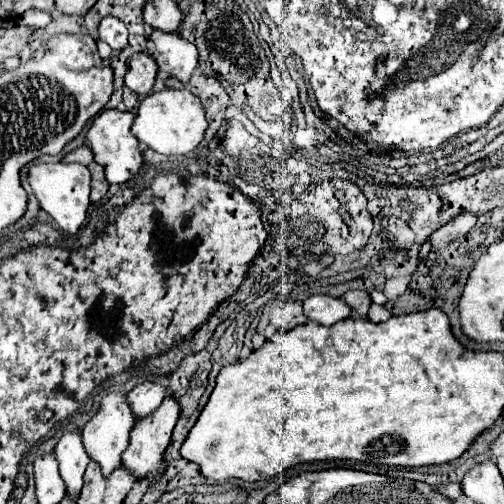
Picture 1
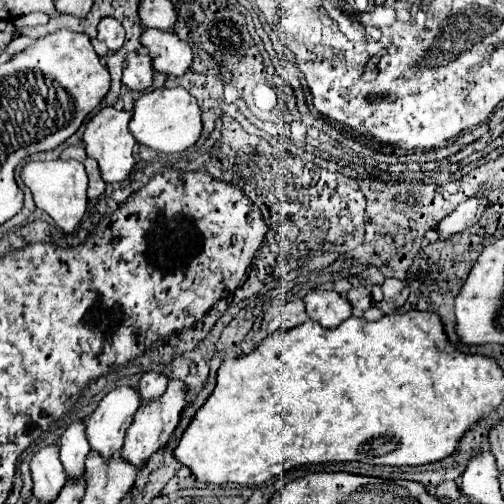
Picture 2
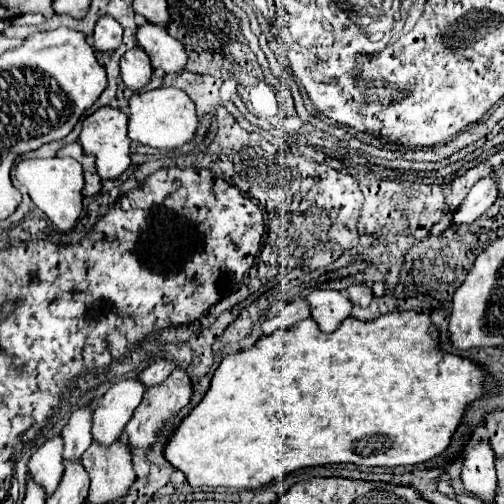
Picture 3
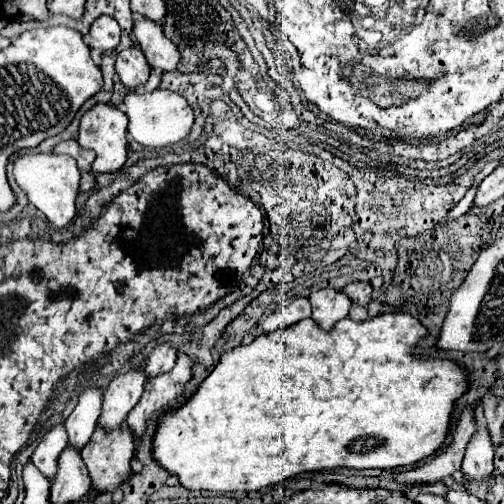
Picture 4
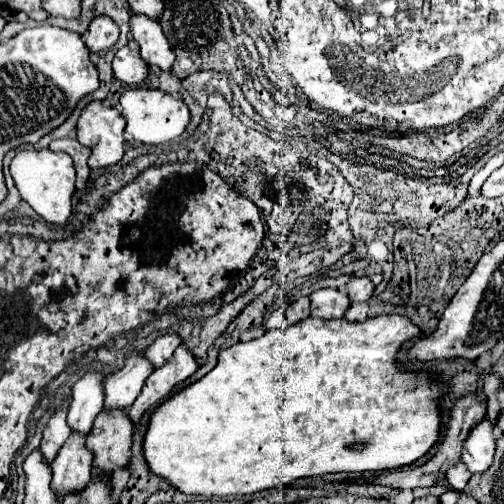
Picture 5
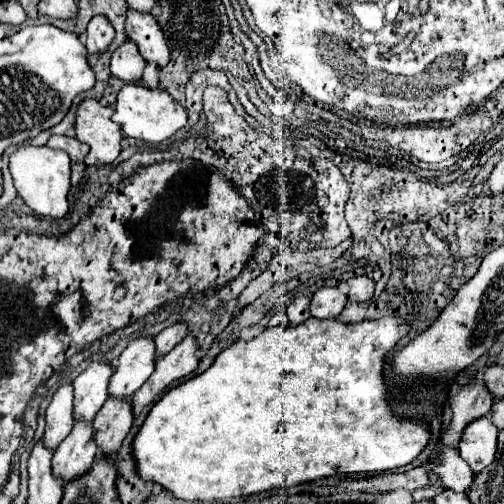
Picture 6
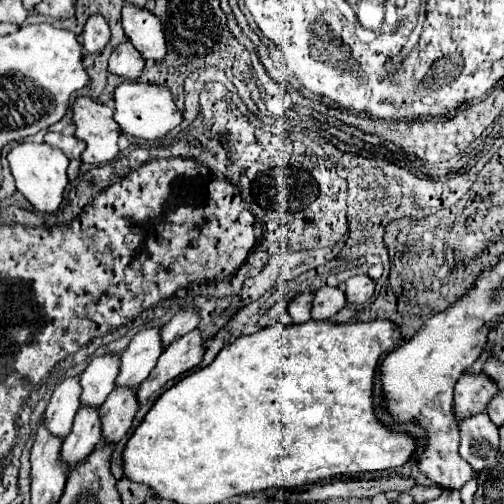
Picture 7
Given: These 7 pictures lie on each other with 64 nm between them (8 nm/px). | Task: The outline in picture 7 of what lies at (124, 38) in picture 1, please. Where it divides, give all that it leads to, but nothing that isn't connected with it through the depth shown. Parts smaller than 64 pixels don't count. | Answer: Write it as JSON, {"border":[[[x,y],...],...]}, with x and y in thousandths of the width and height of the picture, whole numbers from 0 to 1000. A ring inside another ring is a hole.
{"border":[[[183,28],[175,36],[175,44],[167,48],[167,63],[163,63],[163,75],[167,75],[167,95],[179,103],[179,107],[194,107],[206,99],[206,91],[214,87],[218,79],[218,56],[206,40],[206,32],[194,32],[194,28]]]}

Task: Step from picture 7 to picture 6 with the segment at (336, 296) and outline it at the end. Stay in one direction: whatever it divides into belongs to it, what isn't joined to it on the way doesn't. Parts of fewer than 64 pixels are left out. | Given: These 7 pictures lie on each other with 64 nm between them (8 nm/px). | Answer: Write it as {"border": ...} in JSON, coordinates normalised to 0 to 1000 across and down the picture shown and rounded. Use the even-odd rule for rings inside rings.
{"border":[[[635,571],[623,587],[619,587],[619,603],[615,603],[615,623],[623,631],[667,631],[683,607],[687,607],[690,591],[687,583],[679,583],[671,571]]]}

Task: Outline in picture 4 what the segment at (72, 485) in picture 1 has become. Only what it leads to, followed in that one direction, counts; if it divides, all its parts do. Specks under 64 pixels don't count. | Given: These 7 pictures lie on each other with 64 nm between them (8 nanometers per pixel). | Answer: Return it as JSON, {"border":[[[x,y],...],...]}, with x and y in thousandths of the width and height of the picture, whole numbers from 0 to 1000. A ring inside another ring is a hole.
{"border":[[[163,770],[151,810],[127,837],[131,853],[135,853],[135,877],[143,885],[163,889],[179,873],[190,833],[198,825],[198,810],[202,810],[202,774],[198,770]]]}

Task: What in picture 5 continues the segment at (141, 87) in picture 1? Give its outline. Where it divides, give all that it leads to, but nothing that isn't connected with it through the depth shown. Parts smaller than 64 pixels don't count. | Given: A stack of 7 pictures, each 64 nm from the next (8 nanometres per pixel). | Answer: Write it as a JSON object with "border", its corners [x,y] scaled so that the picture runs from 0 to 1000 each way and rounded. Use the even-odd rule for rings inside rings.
{"border":[[[254,83],[246,95],[238,95],[222,119],[226,151],[294,151],[294,131],[278,115],[274,95],[266,83]]]}

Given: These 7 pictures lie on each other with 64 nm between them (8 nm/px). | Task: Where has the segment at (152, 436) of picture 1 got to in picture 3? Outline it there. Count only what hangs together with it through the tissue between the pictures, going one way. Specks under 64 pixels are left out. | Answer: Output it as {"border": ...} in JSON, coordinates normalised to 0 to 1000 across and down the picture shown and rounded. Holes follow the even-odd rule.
{"border":[[[349,730],[321,762],[313,762],[310,770],[290,770],[286,790],[278,798],[278,806],[270,810],[270,817],[262,821],[262,833],[250,841],[250,865],[254,865],[254,881],[262,889],[298,889],[298,881],[310,873],[313,857],[321,853],[321,845],[329,845],[353,817],[361,806],[373,802],[377,786],[381,786],[381,766],[377,766],[377,750],[365,734]]]}

